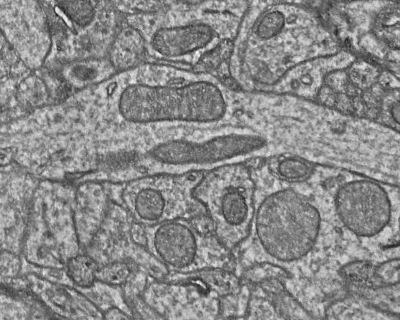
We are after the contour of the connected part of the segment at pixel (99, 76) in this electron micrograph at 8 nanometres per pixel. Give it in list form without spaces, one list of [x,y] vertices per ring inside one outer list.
[[[106,57],[67,63],[57,75],[71,89],[79,90],[105,81],[117,72],[110,58]]]

